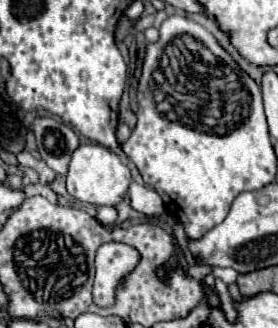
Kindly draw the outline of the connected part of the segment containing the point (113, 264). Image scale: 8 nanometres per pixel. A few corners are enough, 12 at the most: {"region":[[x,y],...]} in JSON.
{"region":[[103,243],[94,265],[93,301],[115,303],[117,287],[139,265],[139,251]]}

